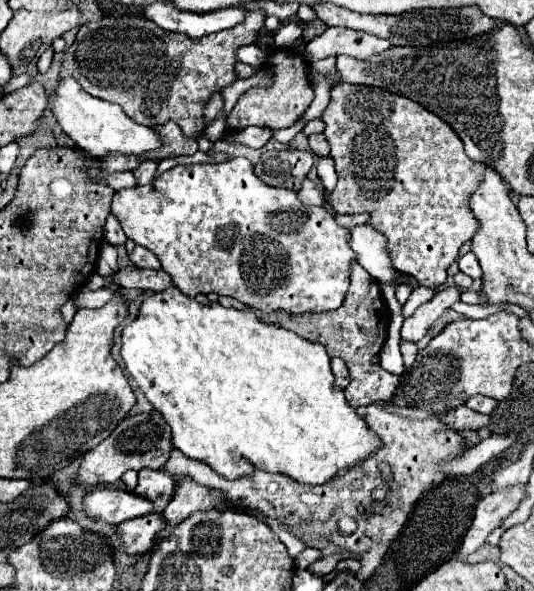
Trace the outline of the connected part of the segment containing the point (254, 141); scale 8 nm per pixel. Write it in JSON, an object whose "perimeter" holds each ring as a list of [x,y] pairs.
{"perimeter":[[[246,127],[246,129],[242,129],[242,131],[232,135],[232,141],[248,145],[252,149],[264,147],[270,139],[272,139],[272,131],[270,129],[262,129],[262,127]]]}

